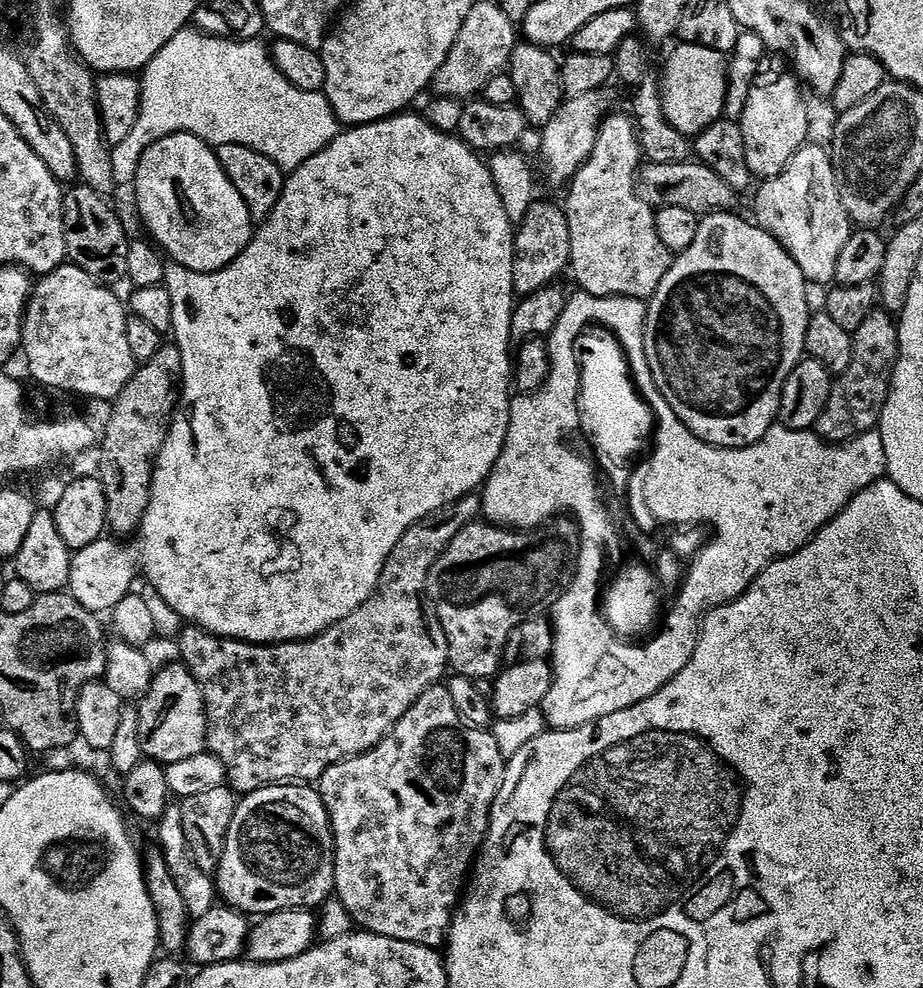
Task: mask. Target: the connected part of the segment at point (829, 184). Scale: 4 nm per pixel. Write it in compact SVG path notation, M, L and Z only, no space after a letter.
M813 142L804 144L789 158L788 165L772 179L765 179L756 196L755 223L775 238L783 248L798 262L805 281L831 285L835 279L835 267L842 248L854 233L854 225L848 219L840 202L840 190L836 187L836 171L832 169L832 157L827 147L819 148Z

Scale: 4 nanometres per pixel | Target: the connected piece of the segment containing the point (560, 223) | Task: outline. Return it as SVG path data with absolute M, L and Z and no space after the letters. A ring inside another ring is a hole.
M534 202L518 222L512 255L512 286L517 293L529 294L547 287L560 271L569 267L570 232L563 207L557 204Z

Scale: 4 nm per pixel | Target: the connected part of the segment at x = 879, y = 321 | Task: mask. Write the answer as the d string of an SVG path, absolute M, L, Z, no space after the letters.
M872 310L852 333L852 361L846 366L844 372L839 373L832 381L830 398L826 398L826 406L822 414L818 414L814 431L822 440L830 444L842 444L845 440L852 440L855 436L861 436L863 432L871 432L880 423L880 415L884 409L884 403L888 401L888 389L890 387L890 373L900 350L900 333L898 324L888 312Z

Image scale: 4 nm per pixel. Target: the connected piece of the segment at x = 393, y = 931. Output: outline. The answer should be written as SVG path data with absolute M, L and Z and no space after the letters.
M443 683L434 684L416 699L414 706L410 706L410 710L406 710L406 714L402 714L402 718L397 724L392 725L392 729L384 735L382 742L378 742L370 751L363 752L361 756L352 756L340 764L330 766L321 774L318 791L328 811L328 820L332 824L334 863L336 865L334 896L347 910L353 925L359 926L363 931L373 932L386 938L394 938L398 942L414 942L418 946L437 950L445 947L448 930L452 926L454 909L462 899L466 881L474 867L480 846L488 837L490 809L500 789L506 767L506 757L501 750L498 750L498 742L495 741L492 734L486 735L484 740L484 768L480 764L475 764L468 757L468 748L464 745L464 740L470 739L472 734L474 734L473 729L465 725L458 711L455 710L448 687Z

